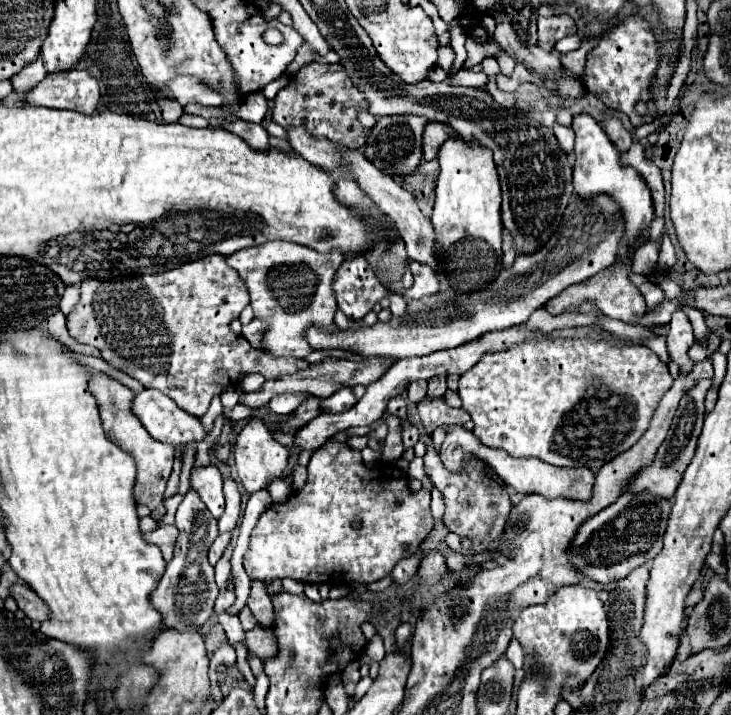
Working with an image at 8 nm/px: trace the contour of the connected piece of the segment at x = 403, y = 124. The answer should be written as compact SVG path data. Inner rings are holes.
M386 116L380 118L374 128L368 130L368 138L364 144L364 156L378 166L386 176L394 178L398 184L414 172L422 162L422 132L426 126L426 118L420 116Z

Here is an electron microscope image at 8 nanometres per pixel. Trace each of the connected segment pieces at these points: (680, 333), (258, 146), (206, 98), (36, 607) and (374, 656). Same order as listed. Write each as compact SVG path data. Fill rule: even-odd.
M676 310L676 312L672 314L672 320L670 320L668 328L670 328L670 330L668 330L666 340L668 340L670 360L674 360L674 362L680 366L682 374L686 374L686 372L690 372L692 366L694 366L694 362L690 362L688 356L686 356L688 348L694 344L692 324L690 324L690 320L686 318L686 314L684 314L682 310Z
M234 120L234 122L220 122L220 126L226 128L228 132L234 132L236 136L240 136L254 150L260 150L260 152L270 150L268 132L258 124L250 124L246 120Z
M178 76L174 78L168 88L172 90L174 98L186 106L186 104L192 104L192 102L198 102L198 104L204 104L204 106L220 106L224 102L224 98L210 90L206 84L202 84L200 80L196 78L188 78L188 76Z
M12 584L10 586L10 598L16 600L18 608L32 620L46 620L48 618L48 610L44 606L44 602L26 586L26 584Z
M376 634L376 636L370 640L370 644L366 646L366 650L364 650L360 662L370 664L372 660L378 660L378 662L380 662L382 658L384 658L384 644L382 644L382 638Z

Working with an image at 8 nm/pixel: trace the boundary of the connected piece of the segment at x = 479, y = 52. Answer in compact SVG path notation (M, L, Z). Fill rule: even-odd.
M466 38L466 50L468 50L468 58L466 58L466 62L464 62L464 68L470 68L470 66L482 62L488 54L498 52L500 46L498 46L496 42L492 42L492 44L488 44L488 46L480 46L480 48L478 48L478 44L472 42L472 38Z

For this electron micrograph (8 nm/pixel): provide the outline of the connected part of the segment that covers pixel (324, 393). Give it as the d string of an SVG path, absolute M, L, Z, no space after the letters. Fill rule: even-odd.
M328 356L322 362L314 364L306 372L298 372L298 374L292 374L292 376L282 376L282 378L276 378L276 380L266 380L260 392L242 394L240 404L246 404L250 408L260 408L260 406L266 406L274 394L282 394L282 392L308 392L308 394L314 394L316 398L328 398L340 388L356 386L356 384L368 386L368 384L376 382L388 370L388 366L394 364L394 362L396 362L396 358L390 358L388 362L378 362L378 358L370 358L366 362L352 362L352 360L342 360L342 358L330 358Z

